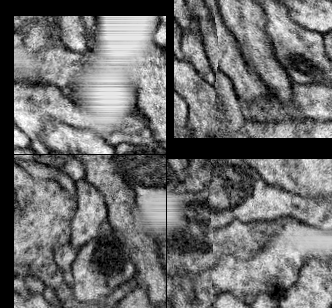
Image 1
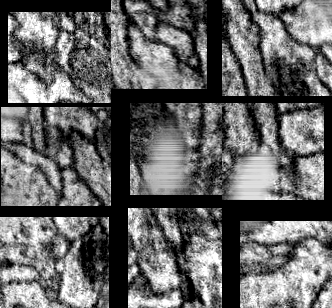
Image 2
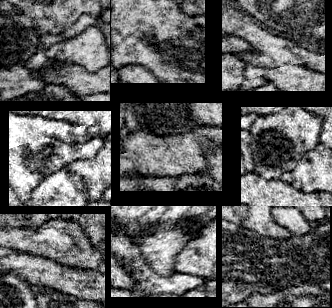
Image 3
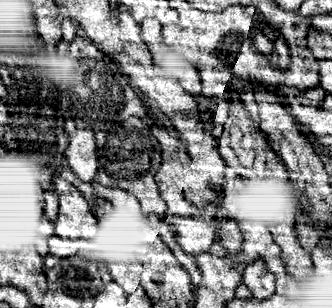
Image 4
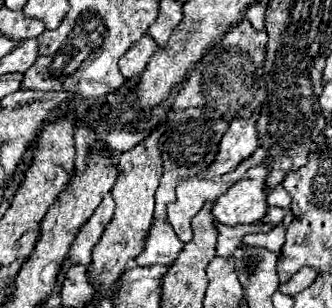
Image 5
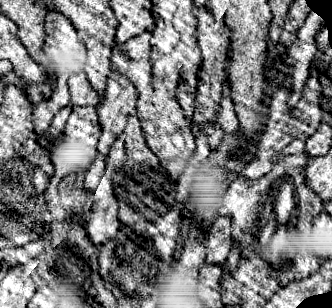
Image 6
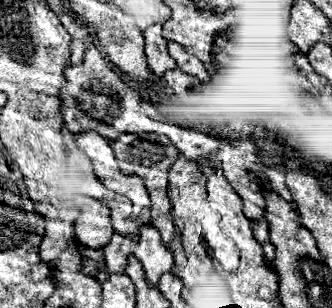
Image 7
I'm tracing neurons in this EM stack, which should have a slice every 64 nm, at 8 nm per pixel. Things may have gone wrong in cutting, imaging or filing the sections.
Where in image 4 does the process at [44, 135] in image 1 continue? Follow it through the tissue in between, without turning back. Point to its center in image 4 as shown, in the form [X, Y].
[82, 145]

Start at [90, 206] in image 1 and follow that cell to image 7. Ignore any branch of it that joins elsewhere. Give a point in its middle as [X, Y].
[93, 229]

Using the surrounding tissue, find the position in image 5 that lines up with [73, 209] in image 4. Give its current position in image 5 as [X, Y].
[248, 193]

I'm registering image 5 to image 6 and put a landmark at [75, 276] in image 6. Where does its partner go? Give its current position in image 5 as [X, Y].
[288, 106]

